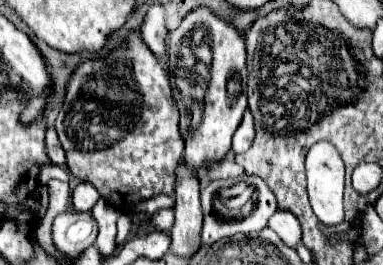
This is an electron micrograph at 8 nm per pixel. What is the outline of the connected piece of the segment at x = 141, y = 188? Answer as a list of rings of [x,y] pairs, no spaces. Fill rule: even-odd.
[[[129,31],[125,43],[113,49],[107,57],[87,59],[71,73],[55,129],[65,149],[69,171],[77,179],[91,183],[121,211],[141,199],[151,199],[161,193],[175,193],[175,169],[185,149],[185,141],[179,131],[179,111],[165,67],[161,69],[159,59],[149,51],[137,31]]]

